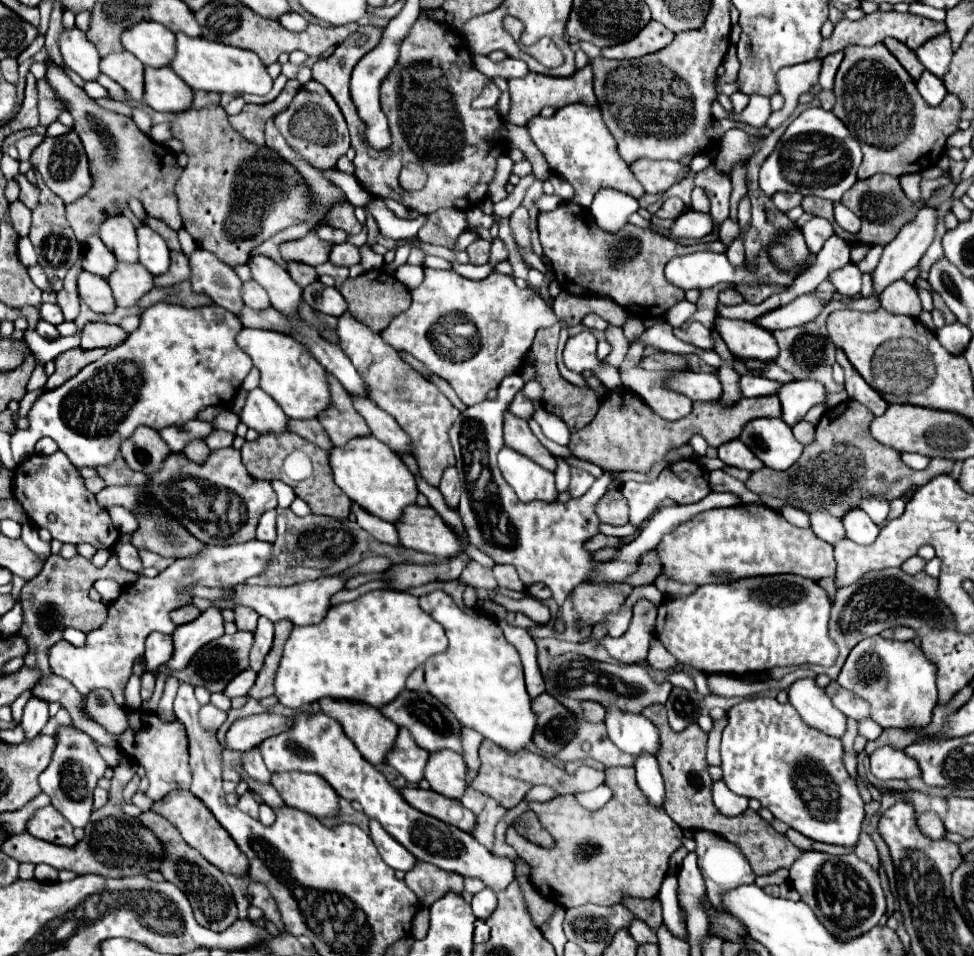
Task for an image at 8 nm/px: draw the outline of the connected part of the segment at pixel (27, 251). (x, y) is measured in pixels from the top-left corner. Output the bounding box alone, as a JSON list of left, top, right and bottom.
[18,238,36,268]

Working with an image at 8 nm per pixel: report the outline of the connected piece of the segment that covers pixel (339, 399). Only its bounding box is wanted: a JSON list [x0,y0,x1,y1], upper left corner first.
[318,374,370,446]

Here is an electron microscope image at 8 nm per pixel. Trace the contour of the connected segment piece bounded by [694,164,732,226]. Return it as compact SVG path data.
M710 164L706 170L696 174L694 186L702 188L708 194L710 204L712 204L710 214L714 216L716 224L720 226L730 214L730 192L732 192L730 176L720 172L714 164Z

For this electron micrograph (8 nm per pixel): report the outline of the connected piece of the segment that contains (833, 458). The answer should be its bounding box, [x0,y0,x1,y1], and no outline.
[746,400,952,518]

